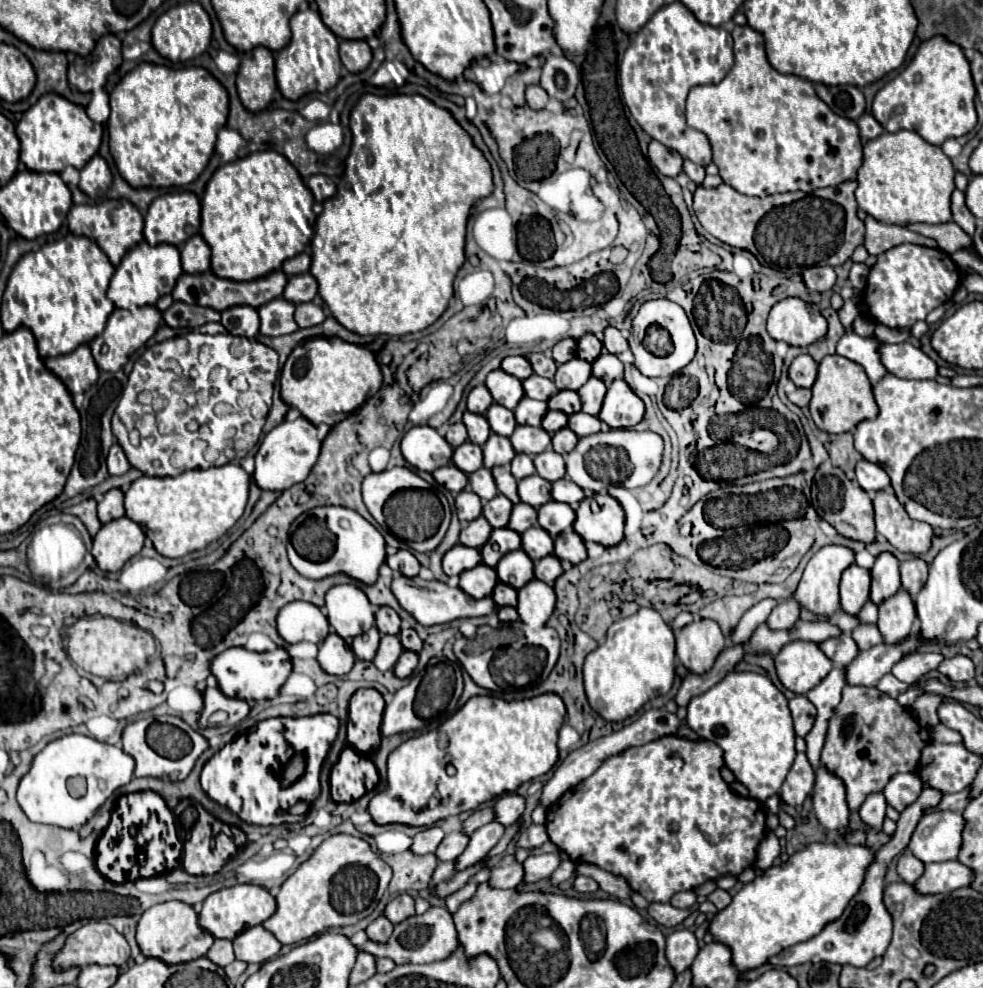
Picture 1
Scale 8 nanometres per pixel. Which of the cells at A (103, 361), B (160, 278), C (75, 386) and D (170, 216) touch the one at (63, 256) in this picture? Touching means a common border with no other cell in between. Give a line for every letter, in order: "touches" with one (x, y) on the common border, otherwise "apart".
A: touches (104, 327)
B: touches (107, 288)
C: touches (68, 353)
D: apart

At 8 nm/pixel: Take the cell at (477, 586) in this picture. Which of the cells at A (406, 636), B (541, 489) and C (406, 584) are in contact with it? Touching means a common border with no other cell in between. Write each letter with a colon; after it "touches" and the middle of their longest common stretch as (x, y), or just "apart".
A: apart
B: apart
C: touches (470, 595)

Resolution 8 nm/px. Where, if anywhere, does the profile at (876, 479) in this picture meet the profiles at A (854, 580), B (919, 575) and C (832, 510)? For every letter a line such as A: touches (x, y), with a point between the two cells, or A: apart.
A: apart
B: apart
C: touches (863, 488)

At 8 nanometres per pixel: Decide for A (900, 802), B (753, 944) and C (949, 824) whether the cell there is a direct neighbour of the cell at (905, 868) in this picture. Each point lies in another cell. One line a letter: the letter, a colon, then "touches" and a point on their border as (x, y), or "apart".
A: apart
B: apart
C: touches (915, 856)

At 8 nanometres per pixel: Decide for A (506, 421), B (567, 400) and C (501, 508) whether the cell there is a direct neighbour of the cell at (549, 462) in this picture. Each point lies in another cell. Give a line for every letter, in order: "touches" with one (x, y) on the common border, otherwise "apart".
A: apart
B: apart
C: apart

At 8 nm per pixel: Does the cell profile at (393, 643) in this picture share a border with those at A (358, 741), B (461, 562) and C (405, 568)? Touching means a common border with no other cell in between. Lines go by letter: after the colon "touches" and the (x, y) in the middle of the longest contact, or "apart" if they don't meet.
A: apart
B: apart
C: apart

